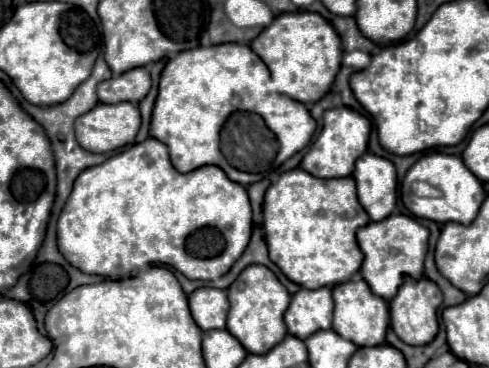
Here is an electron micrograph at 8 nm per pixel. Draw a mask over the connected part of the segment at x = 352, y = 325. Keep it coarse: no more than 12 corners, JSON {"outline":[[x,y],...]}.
{"outline":[[361,281],[333,287],[333,331],[357,347],[385,341],[387,303]]}

